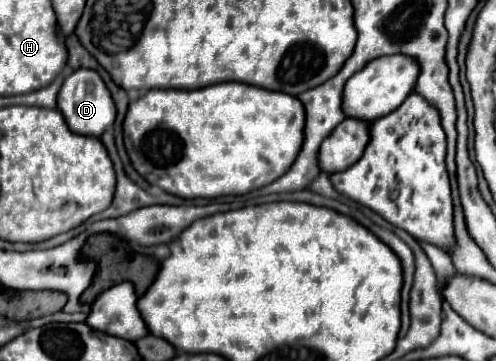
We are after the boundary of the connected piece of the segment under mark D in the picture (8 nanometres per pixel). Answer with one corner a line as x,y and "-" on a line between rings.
78,68
64,80
58,92
58,110
64,114
66,124
72,132
86,136
102,136
102,132
110,128
116,120
116,104
112,100
110,90
106,88
98,72
88,68

